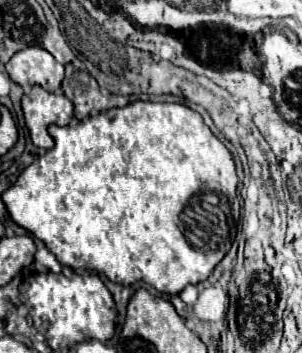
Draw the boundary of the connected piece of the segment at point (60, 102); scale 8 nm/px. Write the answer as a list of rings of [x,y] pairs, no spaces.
[[[34,85],[32,91],[22,97],[22,111],[32,143],[42,149],[50,149],[54,147],[54,141],[46,129],[50,123],[68,125],[72,117],[72,101],[64,95],[48,93],[40,85]]]

